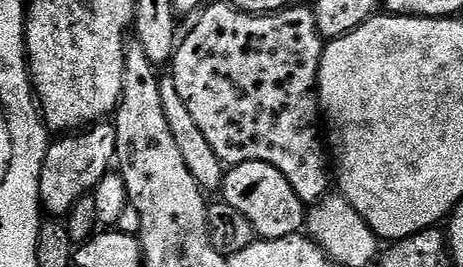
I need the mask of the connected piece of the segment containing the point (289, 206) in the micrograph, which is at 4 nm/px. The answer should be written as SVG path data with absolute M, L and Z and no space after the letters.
M246 162L232 166L223 175L222 201L228 202L249 224L260 239L287 238L300 233L305 226L305 203L293 192L293 184L277 168L264 162Z

